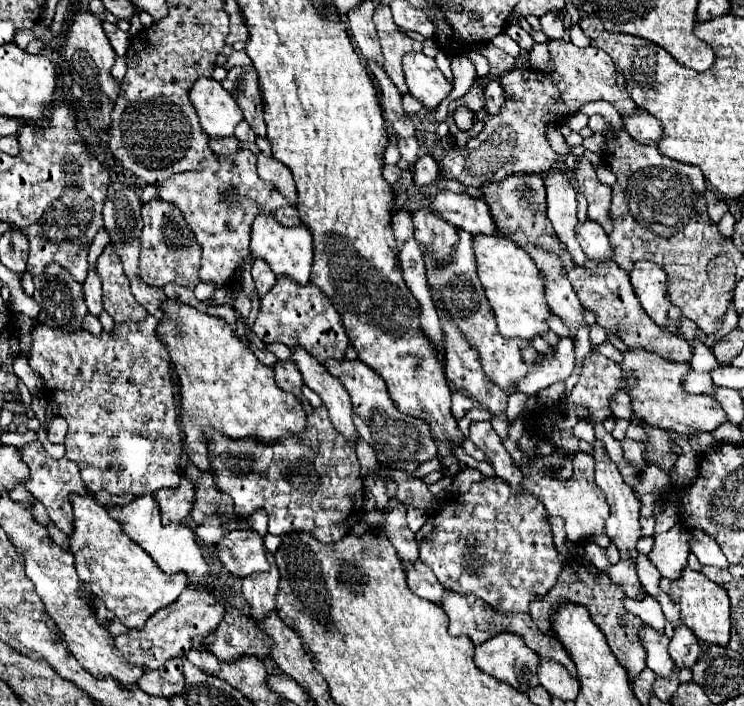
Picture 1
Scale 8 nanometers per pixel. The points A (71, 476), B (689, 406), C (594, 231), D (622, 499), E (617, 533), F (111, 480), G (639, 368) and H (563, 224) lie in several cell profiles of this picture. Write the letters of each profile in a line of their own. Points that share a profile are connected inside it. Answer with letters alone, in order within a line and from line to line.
A
B G
C
D E
F
H

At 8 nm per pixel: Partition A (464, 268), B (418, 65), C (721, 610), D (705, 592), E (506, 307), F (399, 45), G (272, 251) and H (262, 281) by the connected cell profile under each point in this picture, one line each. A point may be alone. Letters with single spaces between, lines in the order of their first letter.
A
B
C D
E
F
G
H

